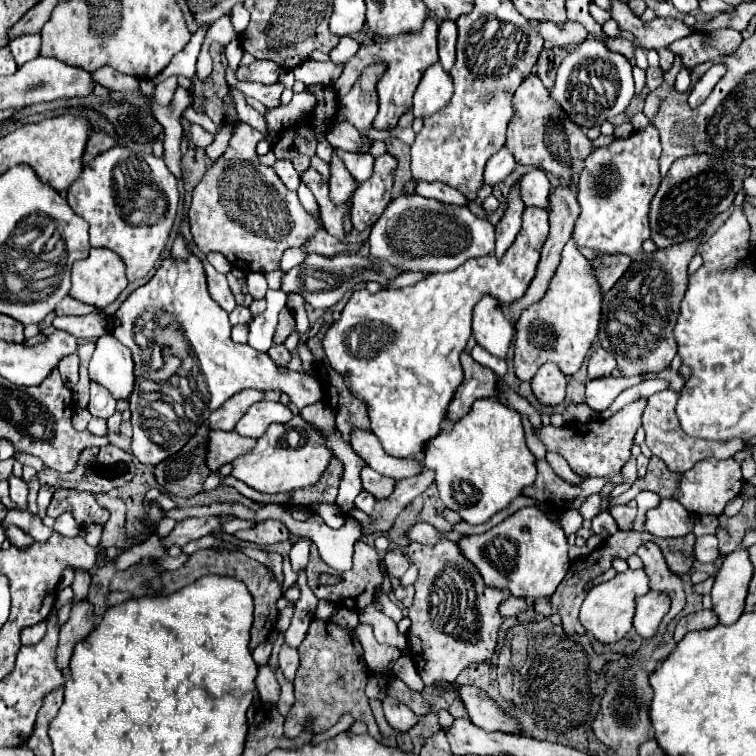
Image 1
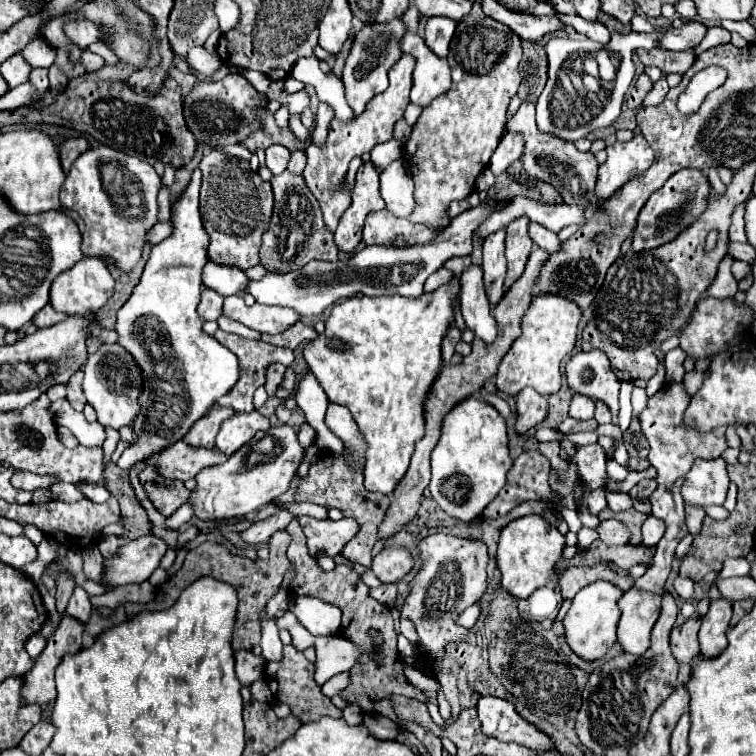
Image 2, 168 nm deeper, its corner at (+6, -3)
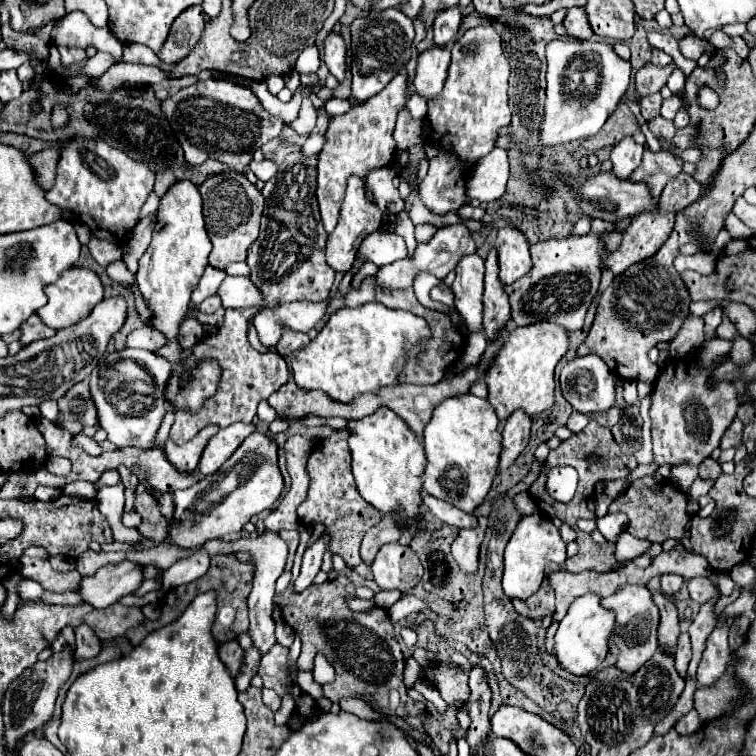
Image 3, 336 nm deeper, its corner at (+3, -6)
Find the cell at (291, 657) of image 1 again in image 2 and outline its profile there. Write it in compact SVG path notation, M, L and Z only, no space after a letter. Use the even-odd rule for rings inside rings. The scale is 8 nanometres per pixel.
M266 611L260 613L260 631L262 631L262 639L260 639L262 657L266 661L282 659L282 641L278 637L278 627L276 621L266 615Z

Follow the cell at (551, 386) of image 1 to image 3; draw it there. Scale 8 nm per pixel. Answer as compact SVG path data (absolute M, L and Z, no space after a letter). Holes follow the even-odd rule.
M521 410L513 412L505 426L503 426L503 450L501 450L501 460L499 460L499 470L509 468L513 460L525 450L529 438L531 438L531 424L533 418Z

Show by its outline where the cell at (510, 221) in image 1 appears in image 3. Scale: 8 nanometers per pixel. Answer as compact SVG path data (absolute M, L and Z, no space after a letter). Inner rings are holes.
M491 248L487 260L485 260L485 314L483 314L483 332L487 338L495 338L497 332L501 332L509 318L509 296L505 292L505 286L499 280L499 264L497 264L497 248Z

